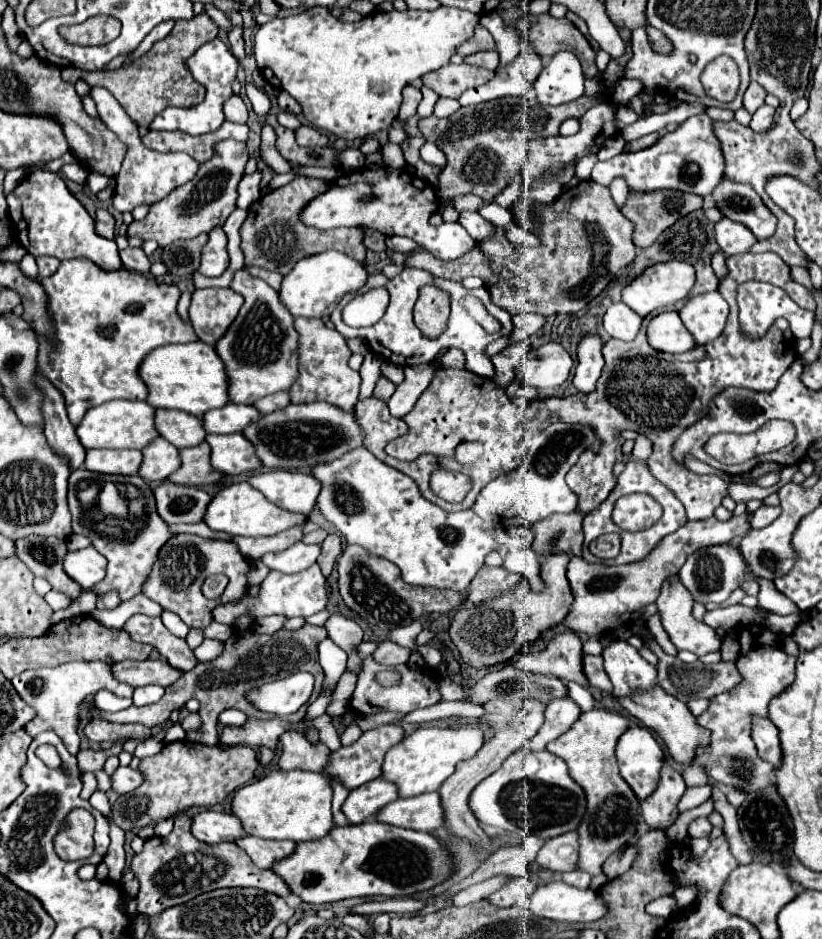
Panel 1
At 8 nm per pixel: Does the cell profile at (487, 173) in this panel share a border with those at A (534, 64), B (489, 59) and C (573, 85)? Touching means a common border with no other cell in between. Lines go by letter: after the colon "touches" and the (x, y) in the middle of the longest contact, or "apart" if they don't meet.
A: touches (482, 101)
B: apart
C: touches (574, 99)

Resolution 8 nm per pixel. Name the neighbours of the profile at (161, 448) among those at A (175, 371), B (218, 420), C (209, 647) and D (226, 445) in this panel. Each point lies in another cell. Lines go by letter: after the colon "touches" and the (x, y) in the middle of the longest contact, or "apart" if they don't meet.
A: apart
B: apart
C: apart
D: apart

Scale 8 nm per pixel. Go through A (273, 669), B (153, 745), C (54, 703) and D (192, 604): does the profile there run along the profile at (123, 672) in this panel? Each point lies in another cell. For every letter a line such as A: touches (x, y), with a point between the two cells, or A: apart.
A: touches (175, 682)
B: apart
C: touches (120, 679)
D: apart

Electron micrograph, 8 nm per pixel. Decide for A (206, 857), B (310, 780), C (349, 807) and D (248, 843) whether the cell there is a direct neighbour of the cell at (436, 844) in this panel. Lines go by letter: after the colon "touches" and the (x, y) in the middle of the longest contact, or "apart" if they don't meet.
A: touches (282, 878)
B: touches (317, 838)
C: touches (362, 822)
D: touches (284, 857)

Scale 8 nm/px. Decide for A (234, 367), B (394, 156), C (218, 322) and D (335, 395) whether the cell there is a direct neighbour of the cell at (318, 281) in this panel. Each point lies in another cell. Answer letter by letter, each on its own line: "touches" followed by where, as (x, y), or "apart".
A: touches (285, 305)
B: apart
C: apart
D: touches (309, 316)

